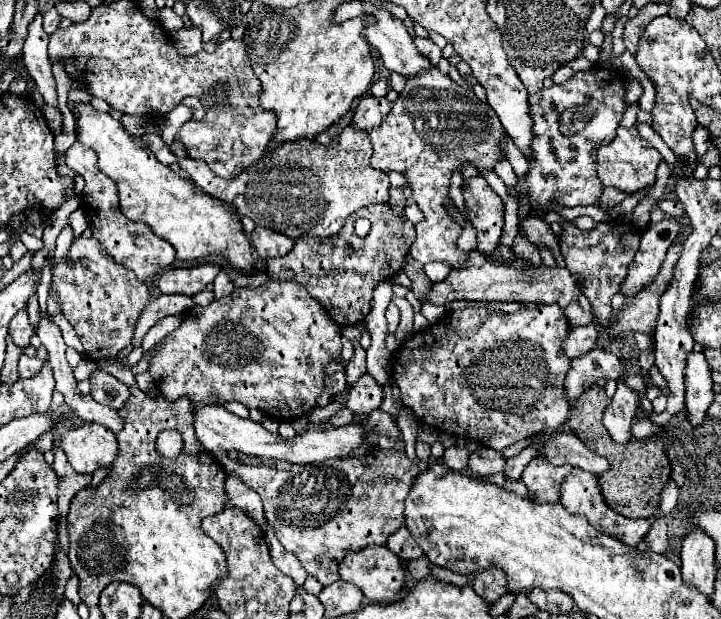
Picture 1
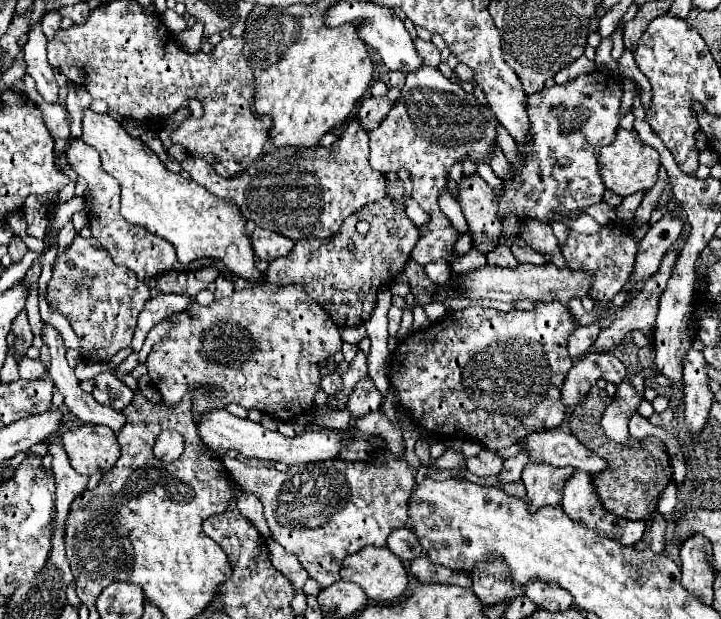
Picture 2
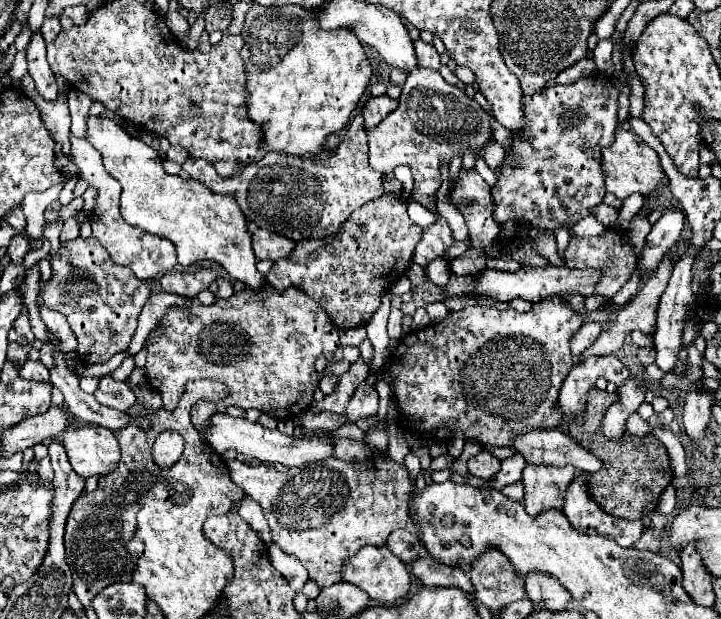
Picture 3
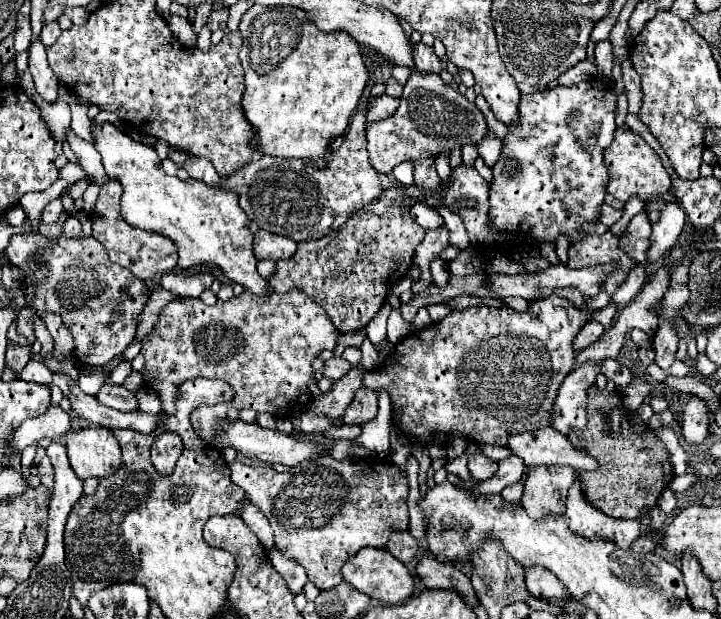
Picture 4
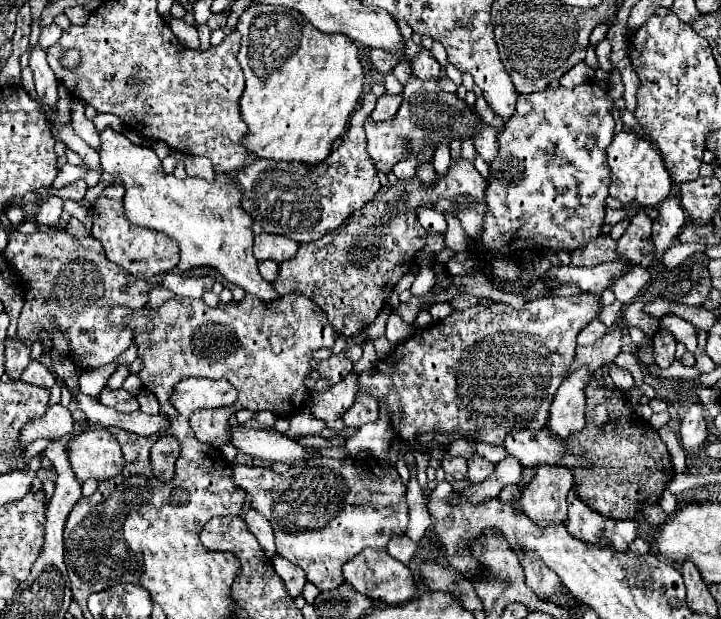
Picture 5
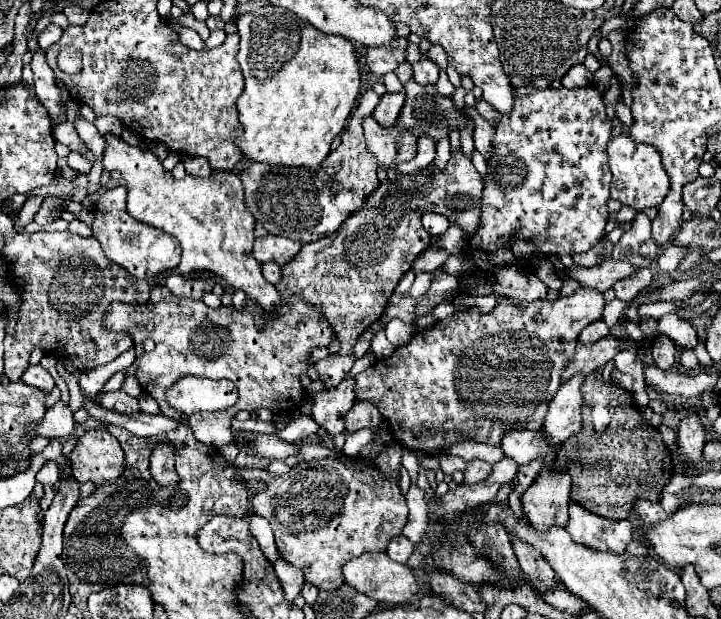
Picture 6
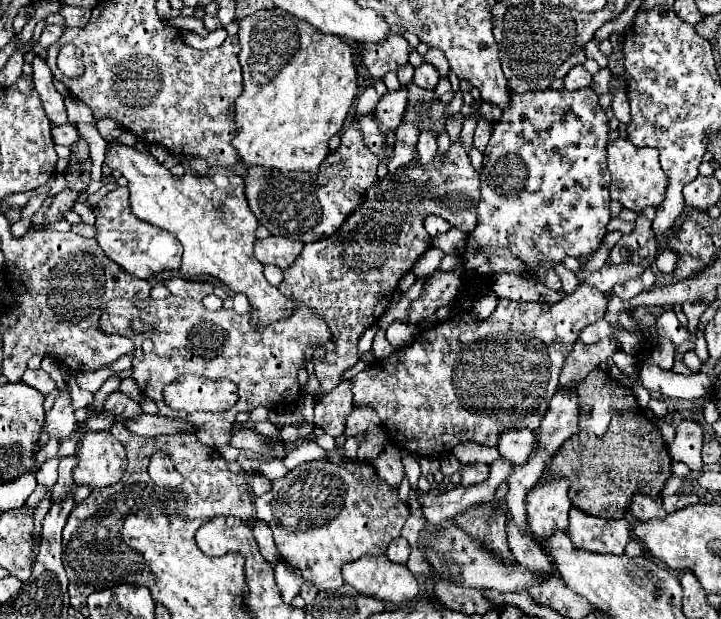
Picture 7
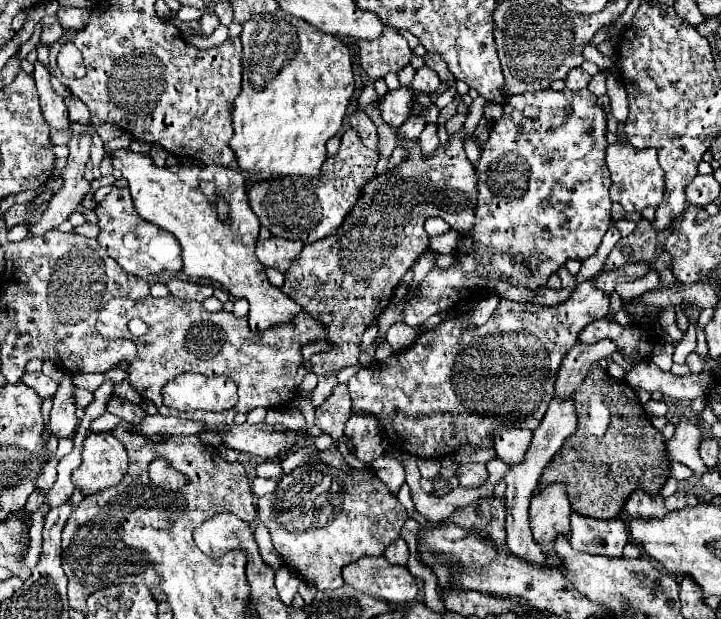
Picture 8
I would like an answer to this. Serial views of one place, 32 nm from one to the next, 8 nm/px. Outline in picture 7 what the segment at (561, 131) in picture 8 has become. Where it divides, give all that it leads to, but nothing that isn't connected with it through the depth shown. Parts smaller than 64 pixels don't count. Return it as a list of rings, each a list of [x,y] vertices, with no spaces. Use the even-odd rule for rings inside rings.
[[[548,88],[542,92],[512,94],[510,106],[504,110],[500,122],[494,124],[492,138],[484,150],[478,224],[466,236],[466,244],[458,252],[462,266],[450,272],[434,270],[426,278],[422,296],[416,298],[408,310],[408,324],[416,326],[430,318],[438,308],[452,306],[460,296],[462,286],[490,284],[502,272],[542,282],[538,268],[548,272],[566,256],[580,258],[592,254],[600,246],[610,222],[610,172],[606,168],[608,132],[608,116],[598,104],[598,94],[590,88],[574,92]]]

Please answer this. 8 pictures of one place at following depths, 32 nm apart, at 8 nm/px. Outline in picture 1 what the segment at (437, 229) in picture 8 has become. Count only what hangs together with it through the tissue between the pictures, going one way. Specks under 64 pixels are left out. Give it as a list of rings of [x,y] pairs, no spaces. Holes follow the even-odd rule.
[[[409,198],[409,199],[406,200],[405,216],[414,225],[421,222],[424,218],[422,212],[418,208],[418,205],[416,204],[416,202],[412,198]]]

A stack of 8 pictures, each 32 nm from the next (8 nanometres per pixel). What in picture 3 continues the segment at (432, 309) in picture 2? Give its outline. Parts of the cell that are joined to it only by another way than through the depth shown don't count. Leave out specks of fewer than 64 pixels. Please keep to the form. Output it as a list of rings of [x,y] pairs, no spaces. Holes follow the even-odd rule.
[[[436,302],[436,304],[428,304],[426,306],[426,312],[430,314],[432,322],[440,322],[440,320],[444,320],[448,316],[450,310],[444,306],[444,302]]]

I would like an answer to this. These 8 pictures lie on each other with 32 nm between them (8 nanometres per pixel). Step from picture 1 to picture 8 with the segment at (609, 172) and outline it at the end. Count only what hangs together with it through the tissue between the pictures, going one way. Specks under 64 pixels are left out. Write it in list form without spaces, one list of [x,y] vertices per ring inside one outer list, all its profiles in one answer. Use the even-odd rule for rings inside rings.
[[[610,144],[606,164],[612,172],[610,198],[626,212],[642,212],[646,206],[656,208],[664,196],[664,172],[658,164],[656,150],[636,150],[630,144]]]

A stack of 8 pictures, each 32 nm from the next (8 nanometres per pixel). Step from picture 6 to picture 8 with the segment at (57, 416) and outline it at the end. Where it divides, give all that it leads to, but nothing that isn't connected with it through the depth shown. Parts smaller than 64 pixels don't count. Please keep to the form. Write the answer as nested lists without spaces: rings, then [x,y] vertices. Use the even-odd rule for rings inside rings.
[[[64,376],[56,396],[54,396],[54,406],[50,412],[50,434],[58,438],[72,438],[76,428],[78,428],[78,418],[76,418],[76,404],[74,404],[74,382],[72,376]]]

